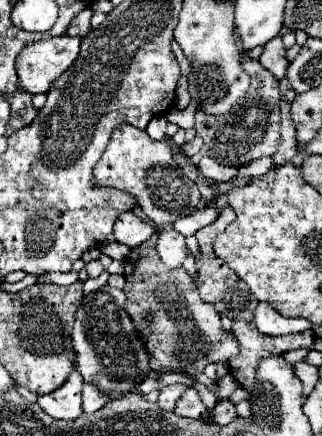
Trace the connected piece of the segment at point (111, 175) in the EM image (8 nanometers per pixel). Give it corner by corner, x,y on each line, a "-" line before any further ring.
119,124
113,130
101,160
97,162
93,176
95,186
117,188
137,200
137,206
157,226
157,252
163,264
169,268
181,268
187,258
187,244
185,236
173,230
173,222
179,216
187,216
197,208
197,204
201,202
201,192
193,182
189,184
183,170
175,166
169,144
153,142
145,130
139,130
131,124

